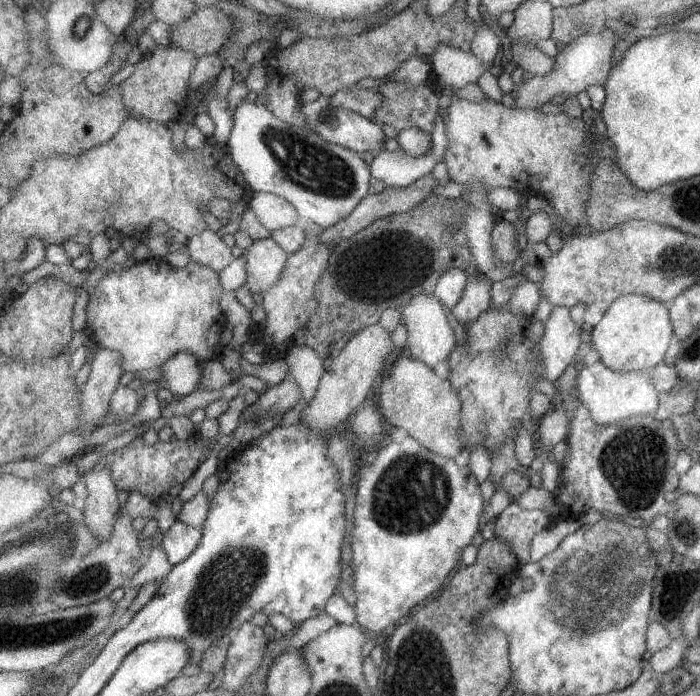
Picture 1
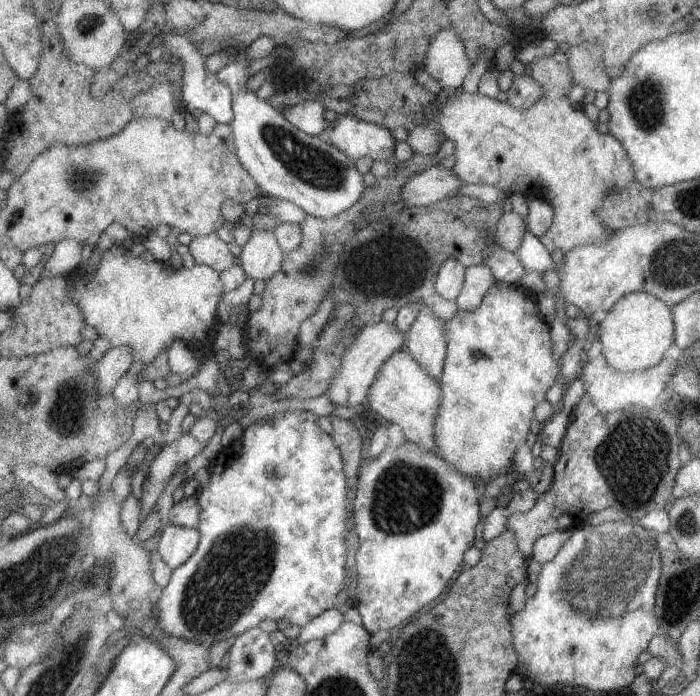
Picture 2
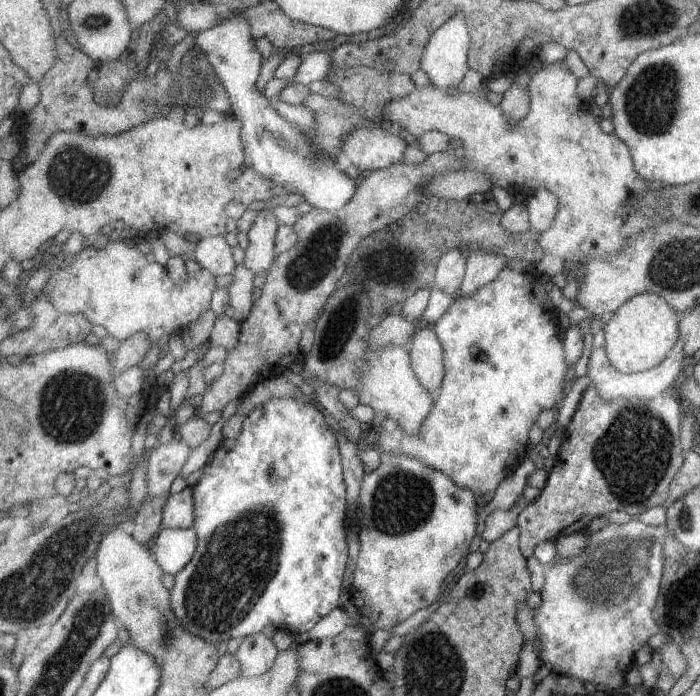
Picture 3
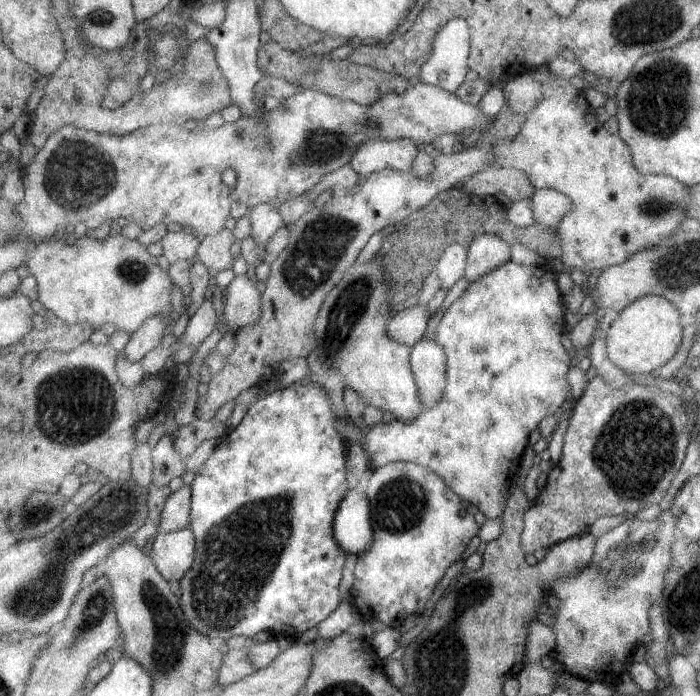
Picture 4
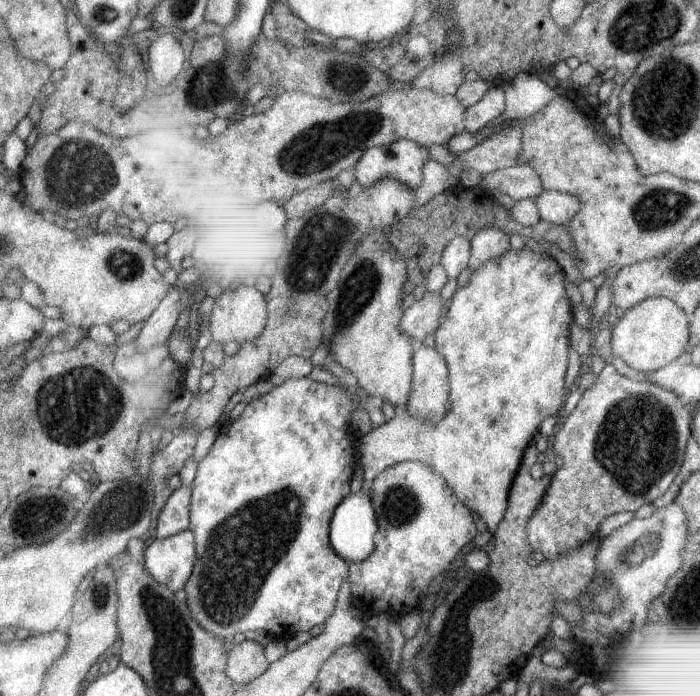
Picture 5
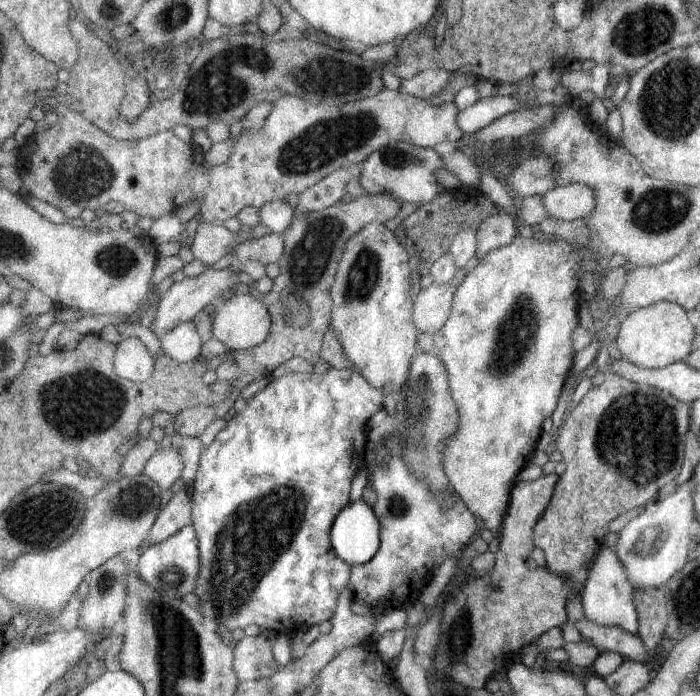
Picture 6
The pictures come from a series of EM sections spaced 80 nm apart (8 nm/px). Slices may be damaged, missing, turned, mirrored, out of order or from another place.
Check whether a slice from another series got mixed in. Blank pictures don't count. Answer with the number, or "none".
none

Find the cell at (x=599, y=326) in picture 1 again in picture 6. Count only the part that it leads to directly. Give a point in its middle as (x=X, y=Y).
(x=658, y=334)

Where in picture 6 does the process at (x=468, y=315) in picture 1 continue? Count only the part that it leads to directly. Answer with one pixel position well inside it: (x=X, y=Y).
(x=496, y=231)

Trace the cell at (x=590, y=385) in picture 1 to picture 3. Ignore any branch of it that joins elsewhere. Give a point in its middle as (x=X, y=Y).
(x=612, y=385)

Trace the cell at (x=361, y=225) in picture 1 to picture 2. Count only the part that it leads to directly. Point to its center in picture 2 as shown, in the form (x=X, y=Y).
(x=434, y=185)

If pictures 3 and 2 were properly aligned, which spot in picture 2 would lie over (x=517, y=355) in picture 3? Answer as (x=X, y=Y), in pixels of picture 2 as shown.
(x=517, y=355)

